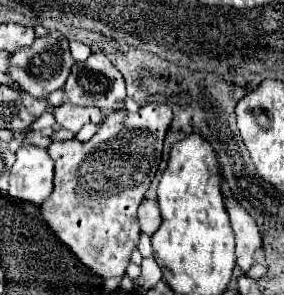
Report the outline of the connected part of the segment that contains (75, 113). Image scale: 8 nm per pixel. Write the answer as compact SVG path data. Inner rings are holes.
M63 103L53 111L57 125L69 129L71 133L77 133L85 123L101 123L103 115L97 107L77 107L71 103Z

